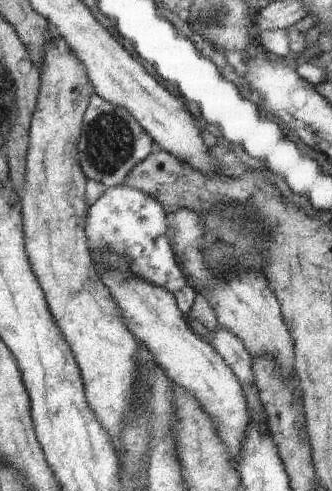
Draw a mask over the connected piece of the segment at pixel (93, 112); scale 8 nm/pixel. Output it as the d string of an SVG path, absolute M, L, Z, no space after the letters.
M93 92L93 98L89 98L89 106L83 114L83 130L77 142L77 152L87 178L109 188L121 186L129 178L131 170L153 152L151 144L151 136L135 122L127 110L109 104L105 98Z

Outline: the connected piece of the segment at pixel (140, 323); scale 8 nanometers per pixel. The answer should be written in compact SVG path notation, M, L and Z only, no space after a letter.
M97 270L97 274L121 306L127 328L133 332L137 342L145 346L145 350L151 354L151 360L165 372L165 376L175 386L183 388L183 392L191 396L195 404L199 404L201 412L207 414L217 438L221 440L223 448L227 448L231 468L237 472L237 460L241 456L241 448L245 446L251 418L243 386L239 384L229 364L225 364L223 356L219 356L219 352L209 344L209 340L195 336L191 328L187 328L187 324L181 320L181 312L175 304L175 298L169 292L165 292L163 288L155 288L143 280L131 280L117 272L101 274L101 270Z

